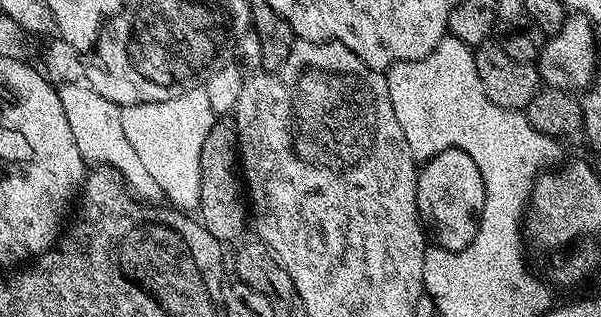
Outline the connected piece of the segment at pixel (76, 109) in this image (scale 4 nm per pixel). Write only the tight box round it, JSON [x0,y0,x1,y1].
[59,83,143,177]

